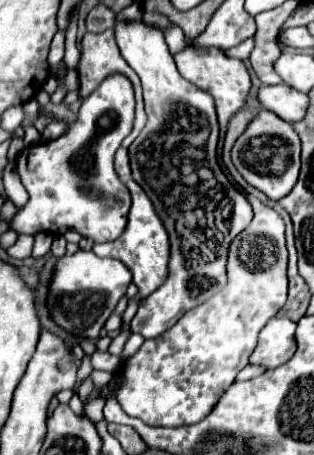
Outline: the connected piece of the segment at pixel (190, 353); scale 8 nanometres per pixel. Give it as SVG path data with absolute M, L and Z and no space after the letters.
M252 199L250 205L254 209L254 219L230 243L226 263L228 281L222 291L210 297L206 303L186 311L172 329L168 329L154 341L146 341L144 347L140 347L140 351L126 361L122 369L122 385L116 393L116 399L128 415L158 427L182 427L202 421L218 403L222 393L234 383L238 371L248 363L250 353L256 347L260 329L286 303L288 251L284 245L284 221L274 209L266 207L258 199Z

